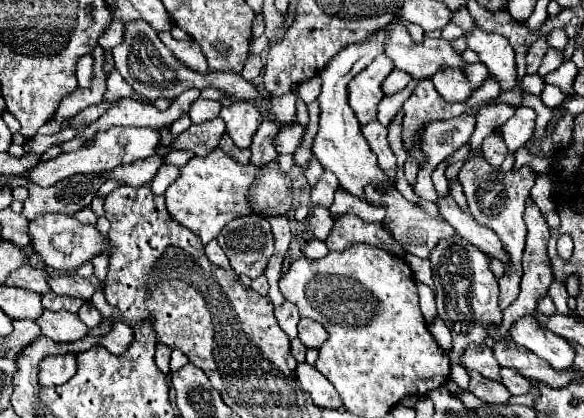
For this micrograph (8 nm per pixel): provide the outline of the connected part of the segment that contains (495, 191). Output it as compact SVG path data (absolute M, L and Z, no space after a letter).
M470 142L470 156L466 158L462 170L460 170L460 184L464 188L464 194L468 198L468 206L472 216L486 228L490 228L492 232L496 232L496 236L500 238L506 254L508 254L508 262L504 264L504 276L500 278L500 308L508 308L520 292L520 278L522 278L522 252L524 252L524 240L526 240L526 224L522 220L522 212L524 212L524 200L530 196L530 188L534 186L536 174L524 166L516 172L500 172L498 168L490 166L484 158L480 158L478 154L474 154L474 146Z

